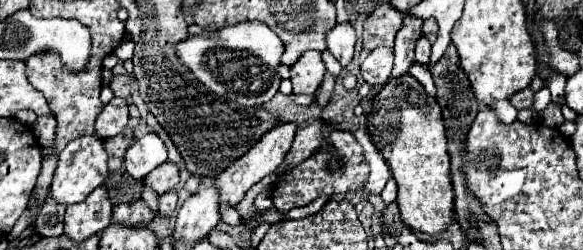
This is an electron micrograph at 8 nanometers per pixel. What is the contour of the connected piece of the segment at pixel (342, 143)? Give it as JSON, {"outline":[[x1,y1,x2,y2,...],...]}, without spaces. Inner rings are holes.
{"outline":[[335,130,329,136,329,142,337,150,339,158,343,160,343,168,339,168,335,172,329,172,327,170,327,154,315,154,315,156,303,160,295,170,291,170,291,174,281,178,271,188,271,198,273,198,275,208,279,212,287,212,287,210,291,210,295,206,307,206,309,202,317,200,319,196,329,196,333,192,349,192,349,190,363,190,365,188,369,168,363,162,363,150,357,144,355,136,349,130]]}

